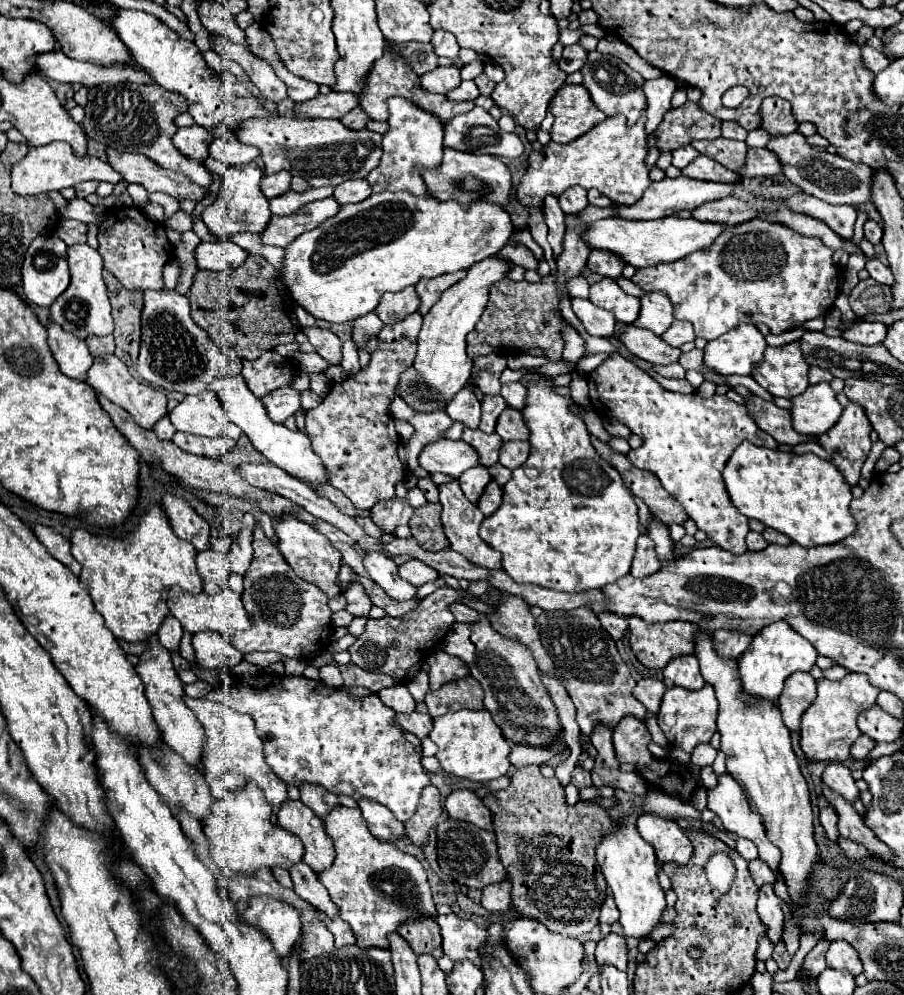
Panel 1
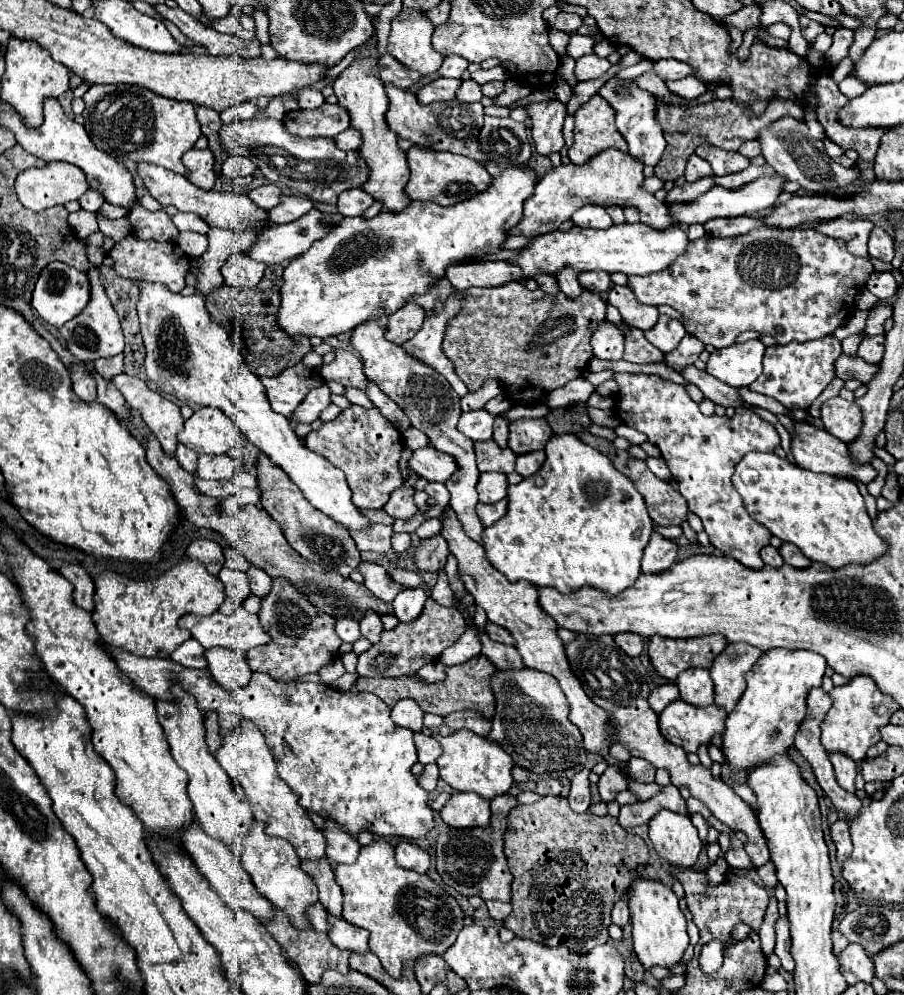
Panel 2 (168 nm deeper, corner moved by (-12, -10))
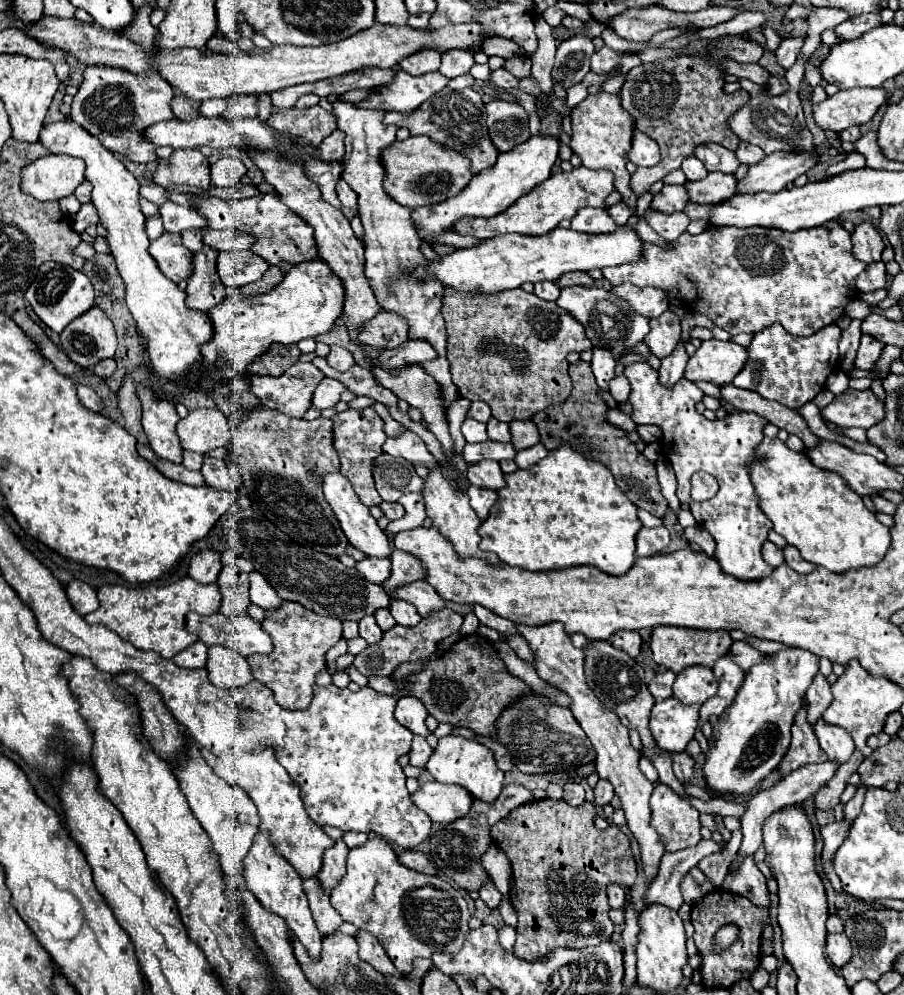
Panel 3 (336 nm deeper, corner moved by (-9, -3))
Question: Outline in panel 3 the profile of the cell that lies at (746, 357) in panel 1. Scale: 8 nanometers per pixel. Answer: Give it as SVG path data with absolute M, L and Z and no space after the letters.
M712 338L702 342L702 346L690 358L684 378L692 382L708 380L716 386L722 386L734 380L748 358L748 348L736 342L720 342Z

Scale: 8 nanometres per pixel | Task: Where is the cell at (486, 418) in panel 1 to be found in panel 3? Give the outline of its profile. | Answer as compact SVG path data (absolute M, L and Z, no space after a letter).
M496 418L488 420L488 438L496 440L496 442L510 442L510 430L506 422L500 422Z

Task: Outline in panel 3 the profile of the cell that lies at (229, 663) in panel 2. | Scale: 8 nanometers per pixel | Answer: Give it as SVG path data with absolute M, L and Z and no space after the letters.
M226 646L208 648L206 668L210 674L210 682L220 688L238 688L246 686L252 680L252 672L246 658Z

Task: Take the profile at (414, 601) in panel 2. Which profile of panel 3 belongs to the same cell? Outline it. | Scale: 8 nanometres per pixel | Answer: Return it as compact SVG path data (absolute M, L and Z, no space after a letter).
M400 598L390 602L390 612L392 612L394 620L398 624L402 624L402 626L416 626L420 622L420 618L422 618L418 614L418 610L408 600L400 600Z

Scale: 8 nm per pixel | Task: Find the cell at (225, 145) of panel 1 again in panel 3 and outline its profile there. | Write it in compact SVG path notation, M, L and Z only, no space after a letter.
M220 158L216 164L212 164L212 184L230 188L240 184L242 176L246 174L246 166L242 164L240 158Z

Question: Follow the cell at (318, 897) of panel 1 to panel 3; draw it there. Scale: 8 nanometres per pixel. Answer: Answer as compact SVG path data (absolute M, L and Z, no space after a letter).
M358 930L358 934L354 936L358 940L358 956L368 962L372 968L380 970L382 974L392 974L392 976L402 976L394 964L390 964L390 958L386 956L384 948L378 944L378 940L374 940L374 936L366 930Z

